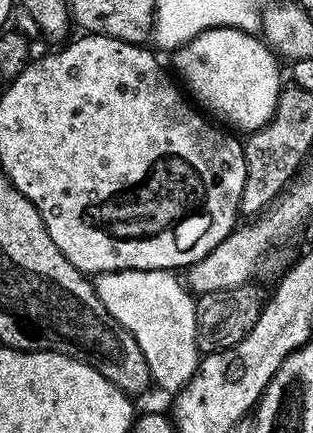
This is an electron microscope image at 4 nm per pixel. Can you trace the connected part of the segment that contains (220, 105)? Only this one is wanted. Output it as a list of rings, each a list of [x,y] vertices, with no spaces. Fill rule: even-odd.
[[[209,29],[173,50],[172,57],[173,72],[180,81],[182,76],[181,84],[188,93],[190,88],[189,96],[223,126],[234,131],[243,129],[243,134],[249,135],[272,119],[284,80],[278,70],[279,58],[257,36],[242,29]]]

